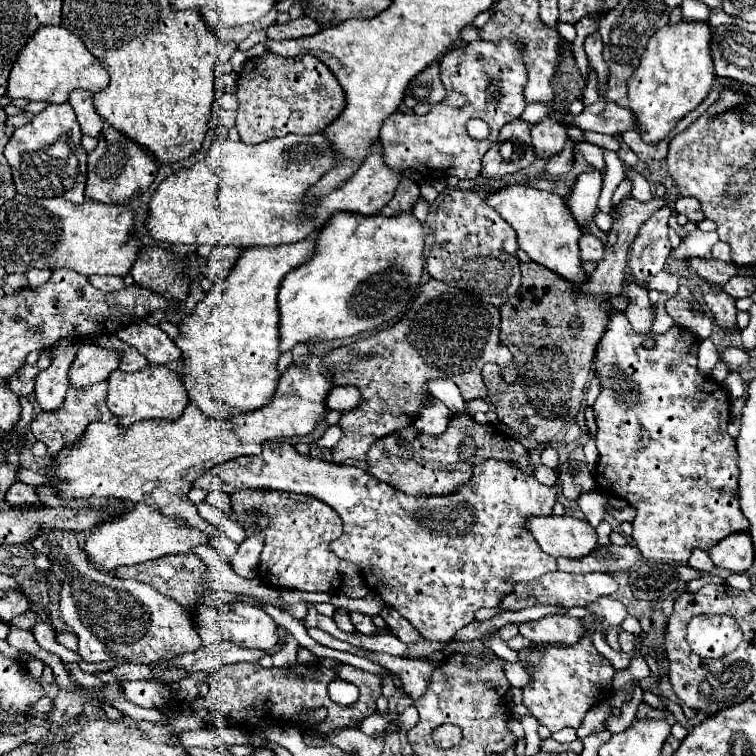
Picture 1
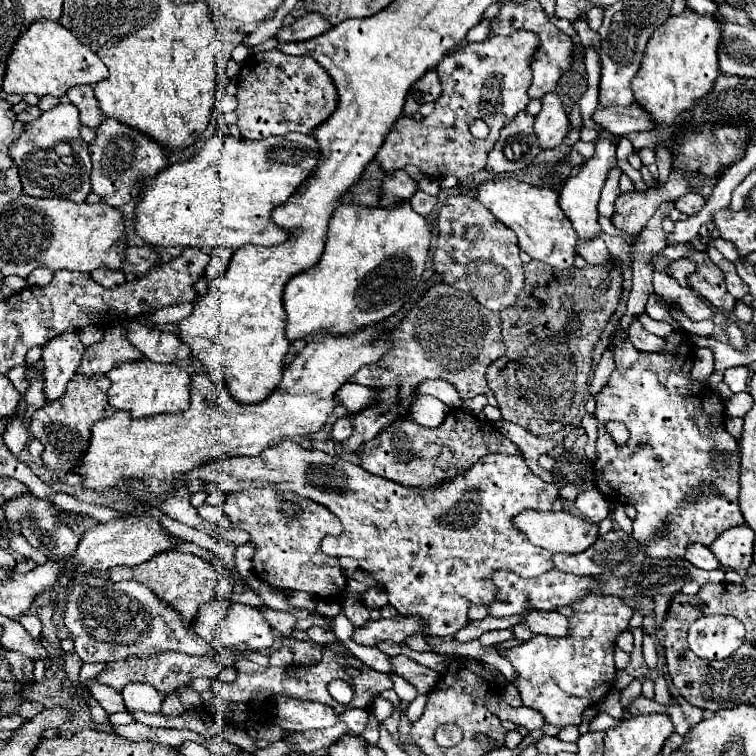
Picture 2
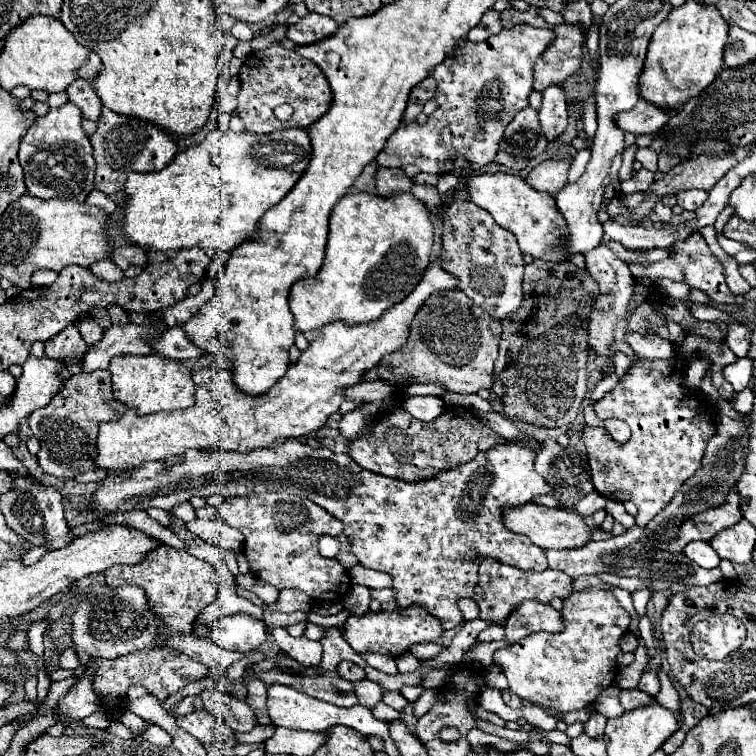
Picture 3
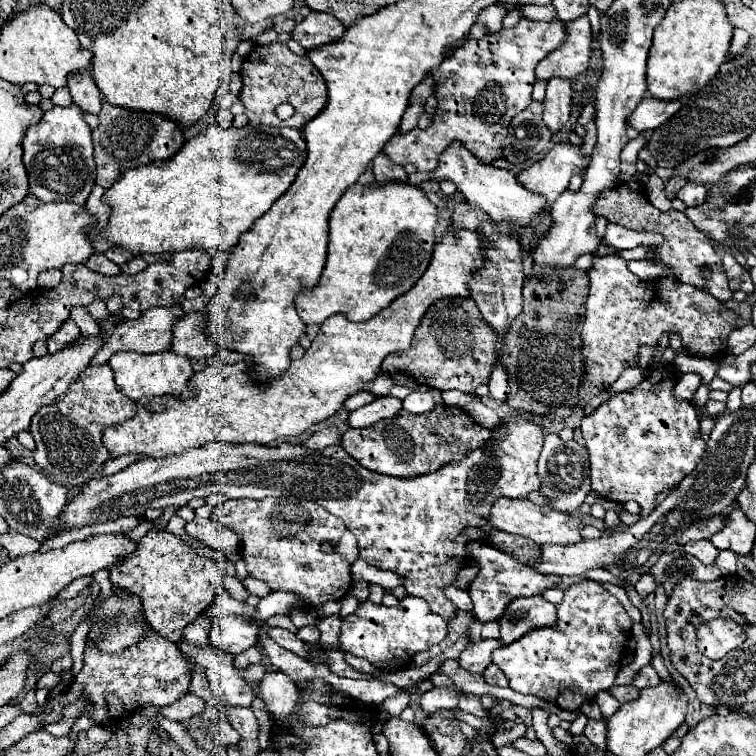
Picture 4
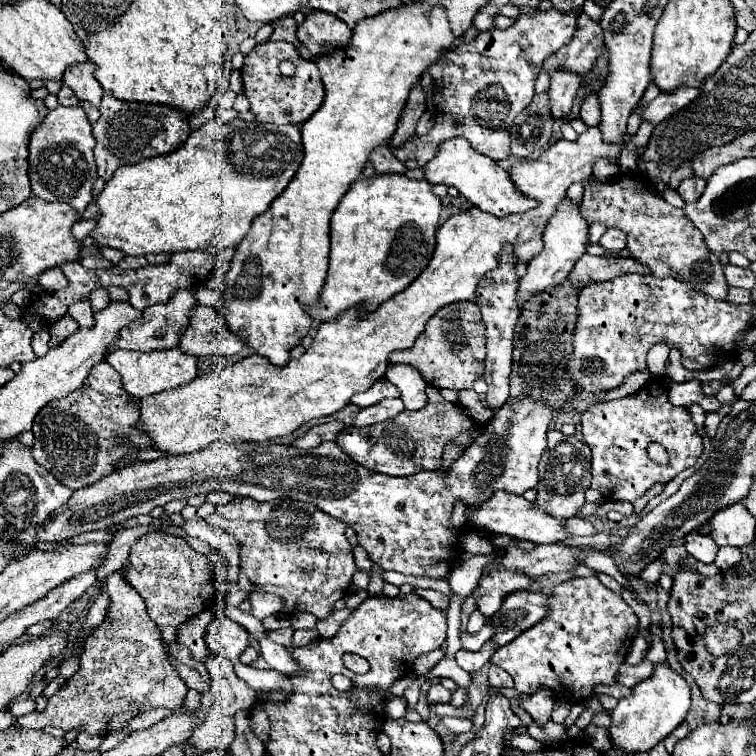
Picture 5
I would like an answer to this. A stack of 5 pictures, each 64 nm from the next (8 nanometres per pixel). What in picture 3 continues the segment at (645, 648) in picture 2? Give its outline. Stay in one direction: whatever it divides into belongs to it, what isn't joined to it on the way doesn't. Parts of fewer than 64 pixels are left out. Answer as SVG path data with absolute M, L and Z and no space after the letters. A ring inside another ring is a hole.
M646 615L640 619L638 628L647 647L647 654L650 660L655 654L655 647L651 623Z

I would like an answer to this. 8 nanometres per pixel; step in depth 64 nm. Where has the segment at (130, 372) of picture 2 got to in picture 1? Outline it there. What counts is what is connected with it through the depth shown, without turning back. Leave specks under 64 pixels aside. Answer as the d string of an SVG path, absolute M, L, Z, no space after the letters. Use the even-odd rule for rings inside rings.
M146 366L136 374L114 370L108 378L108 408L118 416L118 426L128 428L140 420L178 420L188 404L184 396L184 384L180 384L180 374L168 370L166 366Z

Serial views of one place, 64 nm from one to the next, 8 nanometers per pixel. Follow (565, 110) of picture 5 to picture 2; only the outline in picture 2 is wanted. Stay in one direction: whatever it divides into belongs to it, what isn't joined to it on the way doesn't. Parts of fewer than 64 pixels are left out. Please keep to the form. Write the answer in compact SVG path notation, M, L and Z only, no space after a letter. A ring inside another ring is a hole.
M548 94L542 100L542 110L534 122L534 134L538 138L540 150L558 148L568 132L568 116L562 108L558 94Z

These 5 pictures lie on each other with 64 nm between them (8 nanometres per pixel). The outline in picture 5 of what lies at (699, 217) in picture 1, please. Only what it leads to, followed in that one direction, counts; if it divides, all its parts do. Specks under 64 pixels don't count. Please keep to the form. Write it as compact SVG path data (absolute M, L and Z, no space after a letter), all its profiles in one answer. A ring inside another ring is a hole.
M692 176L688 180L682 180L682 184L678 188L678 194L682 196L684 202L696 202L702 196L704 188L706 188L706 180L700 180L700 178Z

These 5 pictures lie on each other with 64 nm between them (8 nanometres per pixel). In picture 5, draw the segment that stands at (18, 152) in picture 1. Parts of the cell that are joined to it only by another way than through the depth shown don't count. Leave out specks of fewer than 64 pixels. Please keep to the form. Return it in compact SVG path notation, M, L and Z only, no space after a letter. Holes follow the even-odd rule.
M58 106L50 110L30 134L28 176L32 182L32 194L46 202L68 202L84 214L86 206L92 202L92 184L96 180L96 164L92 156L94 144L96 140L82 106Z

